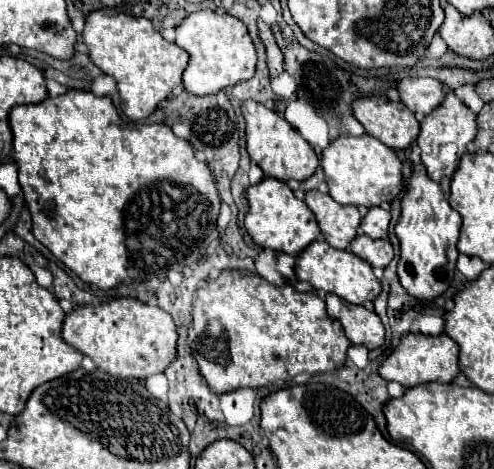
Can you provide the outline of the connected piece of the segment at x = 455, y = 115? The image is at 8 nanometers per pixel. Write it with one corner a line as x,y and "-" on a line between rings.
449,92
443,104
421,122
421,134
417,138
417,144
421,148
421,162
433,182
441,184
445,178
453,176
461,156
467,150
467,144
473,142
475,134
477,134
475,114
467,106
463,106
453,92

